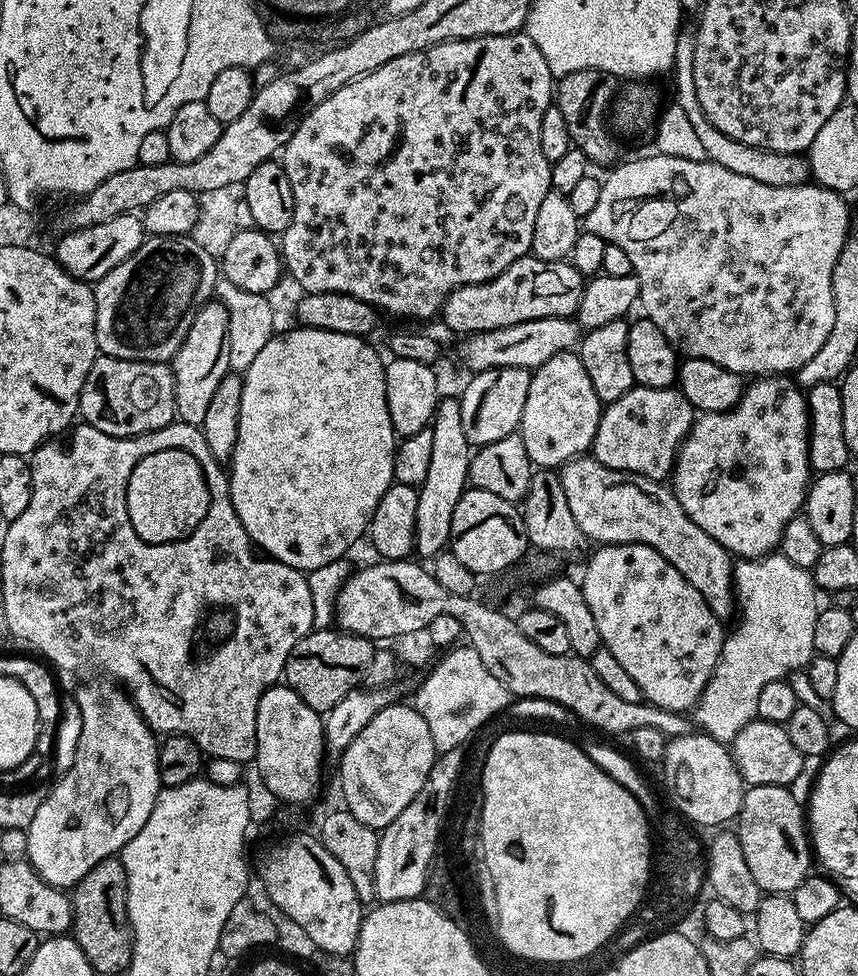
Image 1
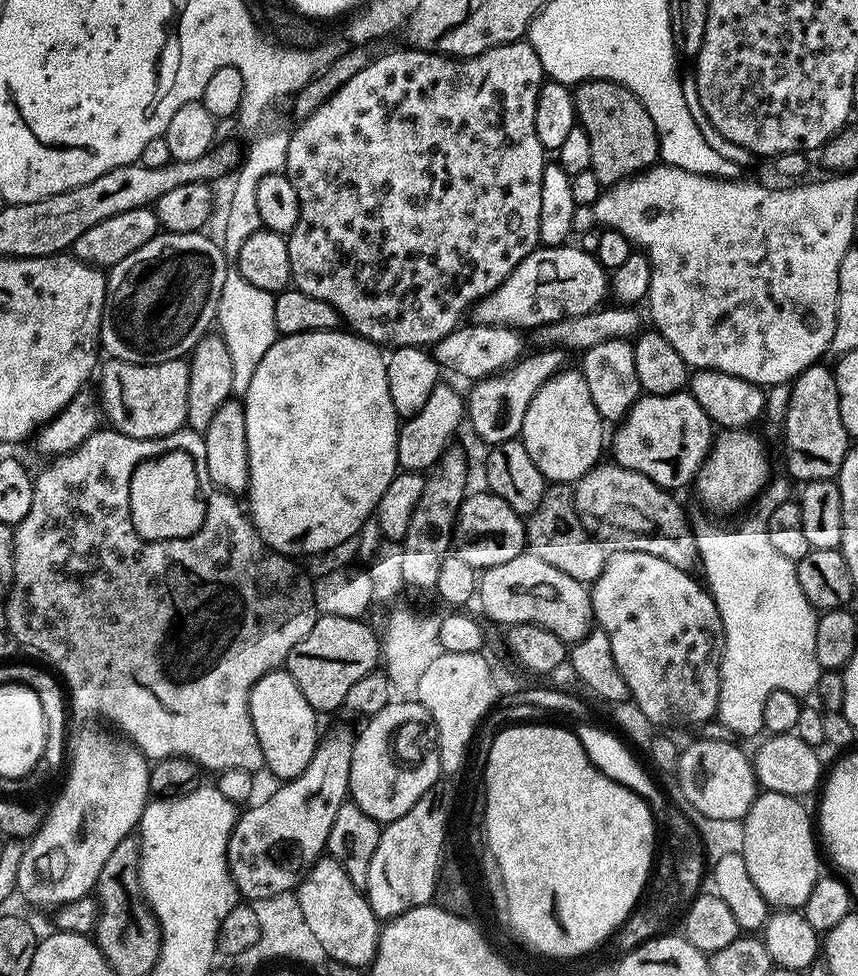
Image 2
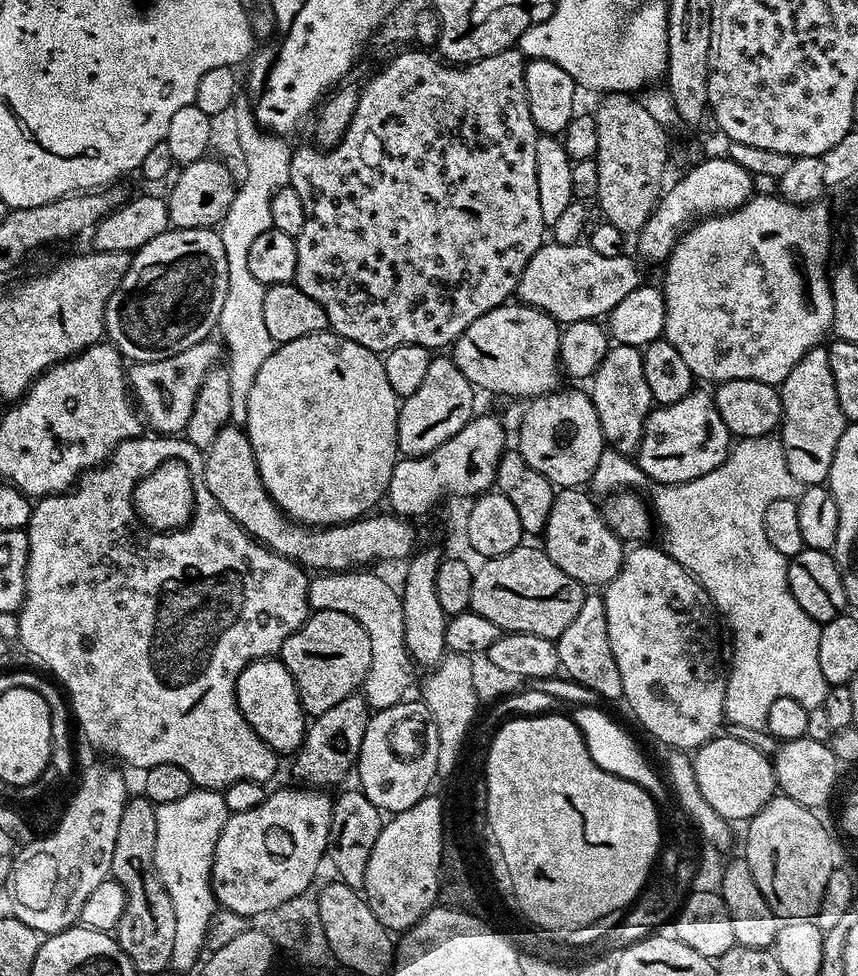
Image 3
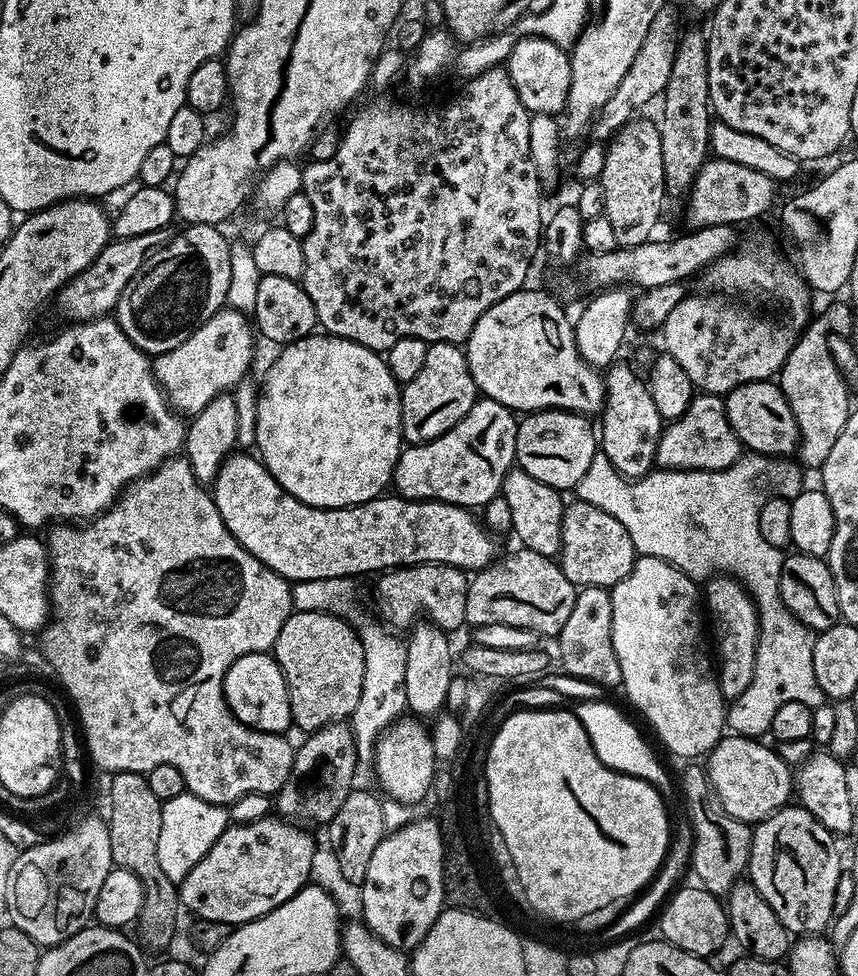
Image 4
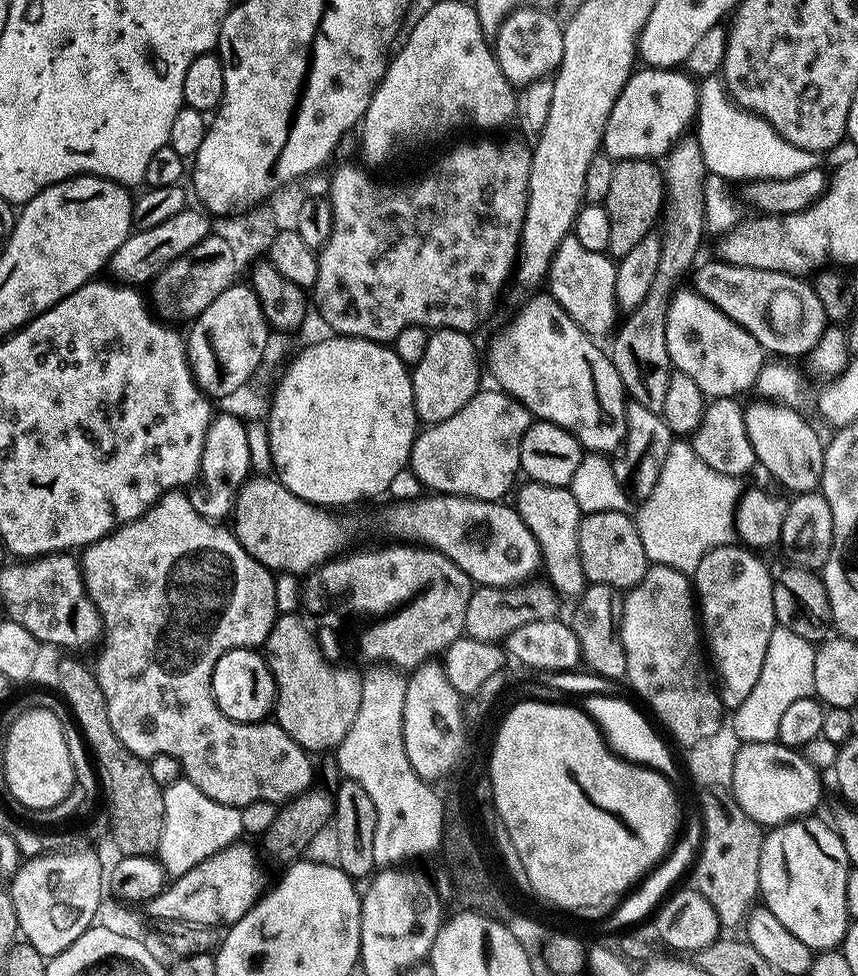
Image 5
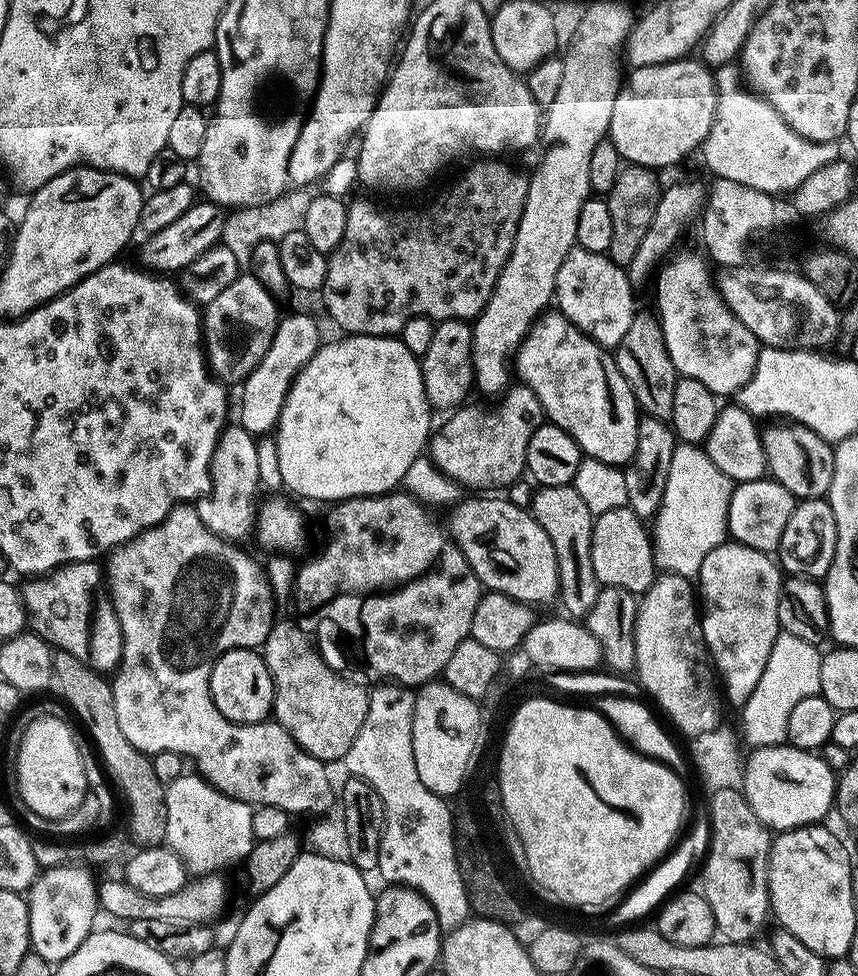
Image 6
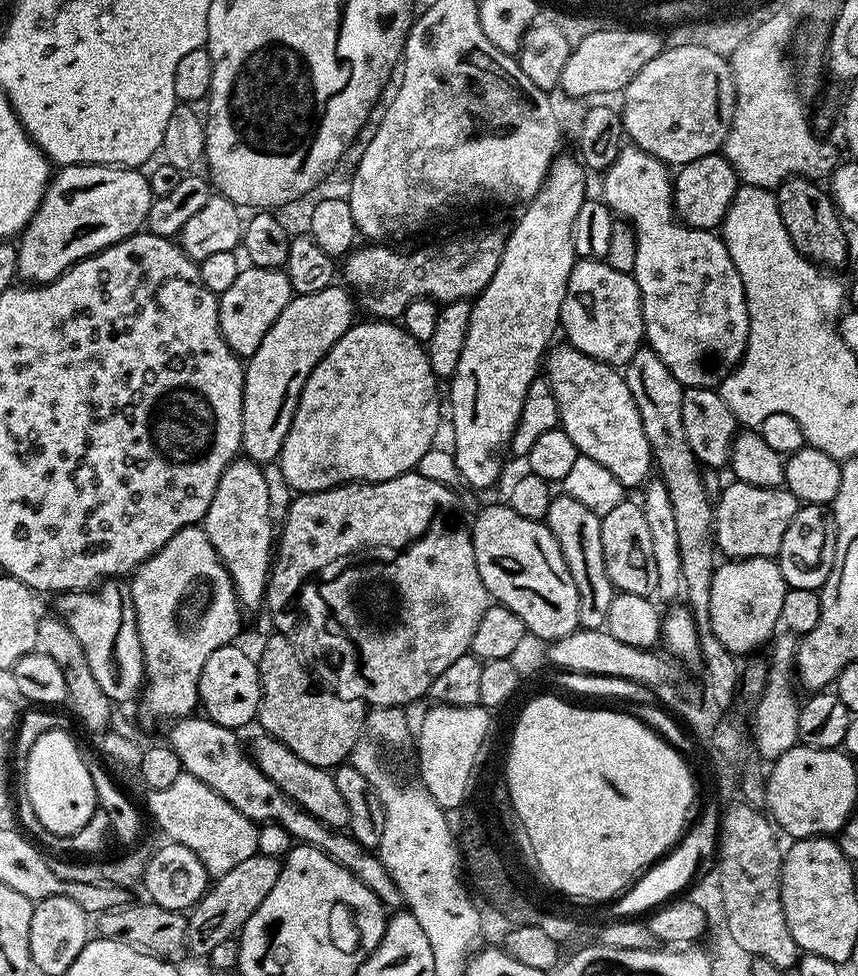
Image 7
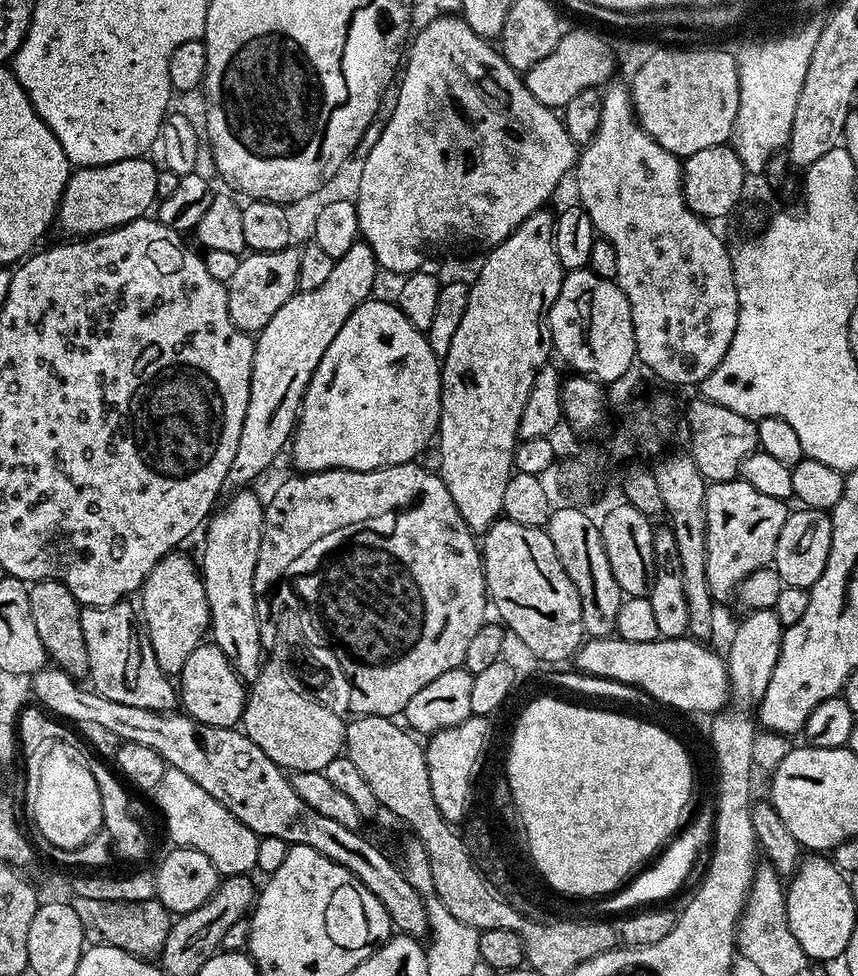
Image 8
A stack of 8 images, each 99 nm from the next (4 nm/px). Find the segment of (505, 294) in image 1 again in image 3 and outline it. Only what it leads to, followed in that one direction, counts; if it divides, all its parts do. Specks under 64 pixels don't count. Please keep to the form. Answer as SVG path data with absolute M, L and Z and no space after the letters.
M545 242L522 270L515 295L519 303L542 310L565 326L579 320L607 317L612 308L641 283L640 268L627 254L598 254L588 242Z

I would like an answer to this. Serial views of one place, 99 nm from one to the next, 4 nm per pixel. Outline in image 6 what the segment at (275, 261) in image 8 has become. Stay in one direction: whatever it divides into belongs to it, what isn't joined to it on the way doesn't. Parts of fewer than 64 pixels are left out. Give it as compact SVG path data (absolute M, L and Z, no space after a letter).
M240 274L218 298L206 305L202 312L202 331L204 333L204 351L208 357L208 366L213 376L225 385L243 382L258 366L266 354L270 342L276 333L277 297L250 274Z

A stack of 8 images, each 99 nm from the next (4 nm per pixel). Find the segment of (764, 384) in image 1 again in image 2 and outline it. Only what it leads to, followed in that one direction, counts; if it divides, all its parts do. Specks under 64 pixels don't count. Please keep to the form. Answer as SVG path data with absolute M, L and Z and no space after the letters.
M734 428L731 430L724 430L719 433L712 441L712 448L708 451L708 457L704 459L704 465L700 467L700 472L697 474L694 481L694 489L709 504L712 508L736 508L739 504L748 504L752 499L759 497L763 493L764 489L768 487L770 483L770 475L768 476L768 471L771 470L772 464L768 461L768 448L764 445L764 440L760 436L755 436L755 431L745 430L742 428Z

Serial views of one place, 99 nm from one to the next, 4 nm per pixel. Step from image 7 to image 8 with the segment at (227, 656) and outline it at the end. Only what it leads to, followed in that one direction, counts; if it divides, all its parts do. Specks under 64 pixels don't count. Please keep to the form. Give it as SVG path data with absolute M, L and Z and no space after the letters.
M202 642L178 673L178 700L183 711L192 719L215 728L236 728L244 719L246 699L245 681L232 669L232 663L222 654L219 646Z

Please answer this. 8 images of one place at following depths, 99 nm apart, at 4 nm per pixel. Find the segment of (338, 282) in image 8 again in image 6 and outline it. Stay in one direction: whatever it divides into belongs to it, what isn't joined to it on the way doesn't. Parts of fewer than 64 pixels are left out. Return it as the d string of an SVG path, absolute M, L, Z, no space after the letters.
M296 312L279 321L276 325L276 333L266 350L266 354L254 366L251 374L242 382L244 388L240 392L240 416L238 422L257 438L271 433L276 423L280 421L282 406L286 402L286 394L290 386L296 380L297 374L304 364L312 357L317 348L321 347L320 328L312 316L304 312Z

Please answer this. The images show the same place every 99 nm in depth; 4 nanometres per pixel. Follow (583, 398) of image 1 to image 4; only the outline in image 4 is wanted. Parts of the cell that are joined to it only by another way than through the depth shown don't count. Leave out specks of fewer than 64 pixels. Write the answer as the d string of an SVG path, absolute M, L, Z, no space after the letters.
M561 408L527 413L516 426L516 464L530 474L530 478L546 482L546 486L557 490L575 489L598 455L598 436L593 425L591 428L588 424L591 424L589 417L564 412Z

